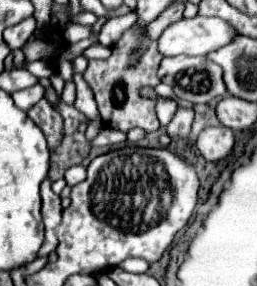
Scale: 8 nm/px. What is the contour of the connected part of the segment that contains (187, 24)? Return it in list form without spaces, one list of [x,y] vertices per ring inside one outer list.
[[[182,18],[176,24],[170,24],[160,36],[160,52],[164,56],[208,56],[210,52],[230,44],[238,32],[232,24],[224,22],[222,18]]]

